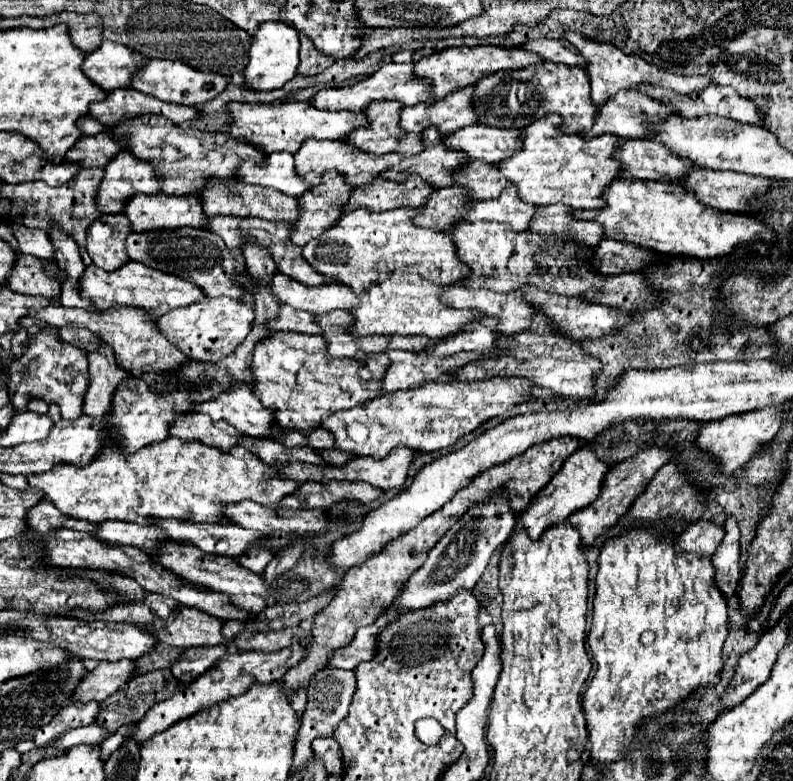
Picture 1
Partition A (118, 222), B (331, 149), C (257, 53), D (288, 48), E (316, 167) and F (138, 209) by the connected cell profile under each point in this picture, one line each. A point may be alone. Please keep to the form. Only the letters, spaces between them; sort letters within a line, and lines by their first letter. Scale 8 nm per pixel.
A
B E
C D
F

